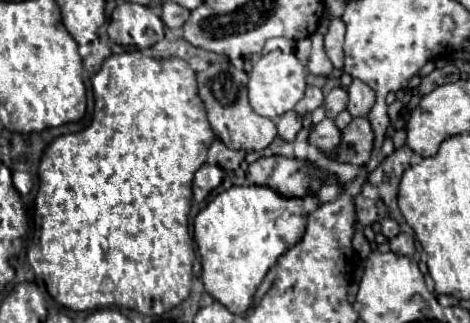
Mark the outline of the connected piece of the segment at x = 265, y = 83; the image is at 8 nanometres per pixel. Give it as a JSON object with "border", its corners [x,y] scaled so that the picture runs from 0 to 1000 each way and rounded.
{"border":[[[594,152],[560,170],[543,201],[538,220],[530,226],[530,319],[543,350],[589,368],[606,344],[619,344],[649,288],[649,245],[653,245],[653,214],[649,201],[623,170],[623,164],[602,164]]]}

